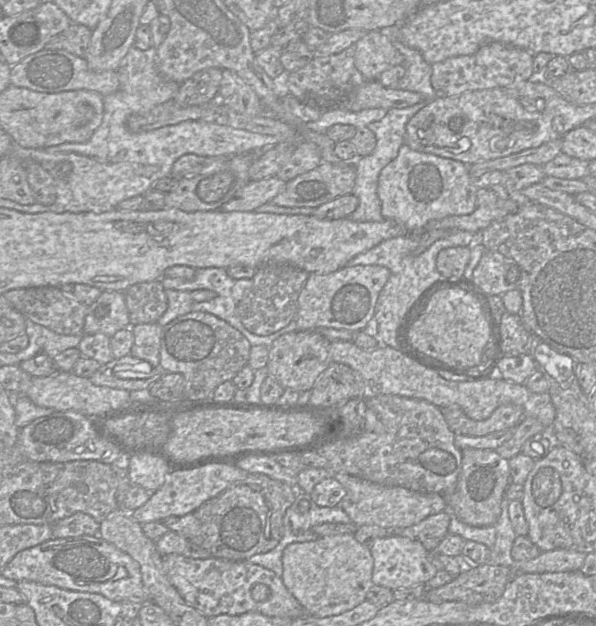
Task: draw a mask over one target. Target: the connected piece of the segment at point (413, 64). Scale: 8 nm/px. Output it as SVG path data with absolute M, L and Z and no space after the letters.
M397 27L379 30L388 33L393 46L404 56L405 75L398 82L393 83L391 88L417 92L422 94L425 100L433 101L437 95L431 84L431 65L424 60L418 50L408 47L396 36Z

